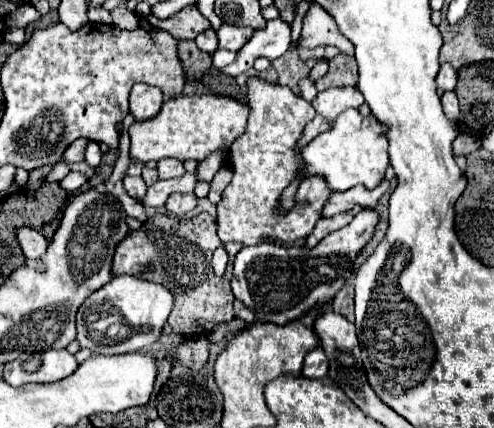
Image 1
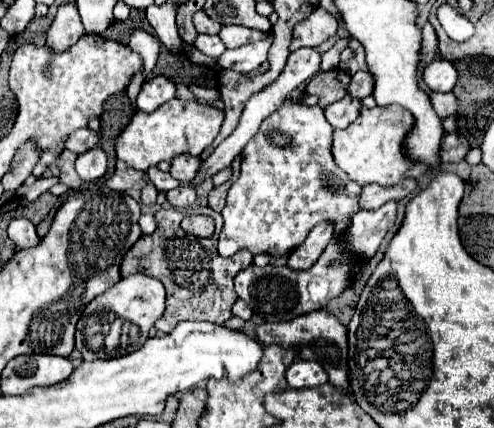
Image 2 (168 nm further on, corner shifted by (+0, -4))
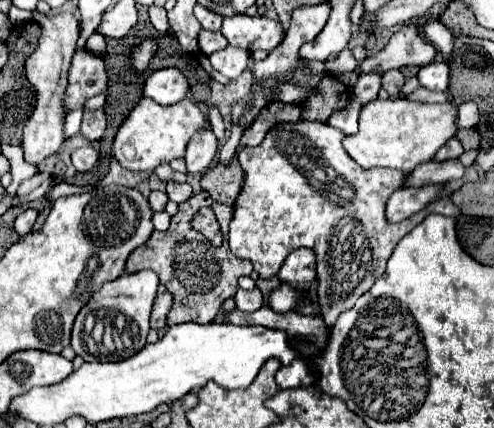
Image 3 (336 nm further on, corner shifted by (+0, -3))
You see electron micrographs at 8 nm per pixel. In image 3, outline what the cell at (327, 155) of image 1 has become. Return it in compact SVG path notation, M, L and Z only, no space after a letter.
M374 99L360 111L360 131L356 135L346 135L342 145L346 153L362 167L386 167L402 173L412 173L414 167L426 163L434 157L434 153L456 135L456 105L440 103L428 105L410 99Z

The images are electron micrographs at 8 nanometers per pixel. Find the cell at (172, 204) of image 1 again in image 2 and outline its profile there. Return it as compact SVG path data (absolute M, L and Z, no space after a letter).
M178 186L170 192L166 192L166 200L172 208L178 208L178 210L188 210L192 204L194 204L194 188L192 186Z

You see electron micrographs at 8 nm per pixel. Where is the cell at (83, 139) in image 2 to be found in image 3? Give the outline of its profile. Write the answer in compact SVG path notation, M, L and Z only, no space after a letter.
M104 109L100 111L84 111L82 117L82 127L80 133L88 139L88 141L100 141L106 129L106 117L104 117Z

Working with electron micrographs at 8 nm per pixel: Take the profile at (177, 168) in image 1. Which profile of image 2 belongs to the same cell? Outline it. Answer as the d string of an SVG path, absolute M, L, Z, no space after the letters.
M182 154L182 156L176 156L172 160L172 168L170 168L170 174L180 180L182 184L194 180L194 176L198 174L202 166L202 158L200 156L192 156L192 154Z

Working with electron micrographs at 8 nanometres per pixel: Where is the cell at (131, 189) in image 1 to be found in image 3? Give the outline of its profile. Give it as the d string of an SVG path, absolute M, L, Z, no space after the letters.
M152 191L150 197L148 197L148 201L150 201L150 207L154 211L162 211L164 205L166 205L166 201L168 201L168 195L164 191Z

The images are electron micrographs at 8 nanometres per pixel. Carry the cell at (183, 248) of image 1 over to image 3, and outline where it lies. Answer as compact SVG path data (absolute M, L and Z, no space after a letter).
M202 191L196 197L182 203L178 213L170 221L170 227L164 233L154 231L142 247L138 247L130 253L130 259L126 261L126 273L152 269L160 277L160 283L166 287L166 291L170 291L170 295L174 297L170 315L166 317L168 327L186 323L186 321L194 321L194 323L214 321L222 303L236 293L238 277L250 275L254 271L252 269L254 265L250 261L238 259L228 247L226 235L228 235L228 223L234 213L232 207L218 205L218 223L220 223L222 235L224 235L224 241L220 247L214 247L206 237L202 237L198 231L194 231L190 227L192 215L204 205L216 207L216 203L206 195L206 191Z

